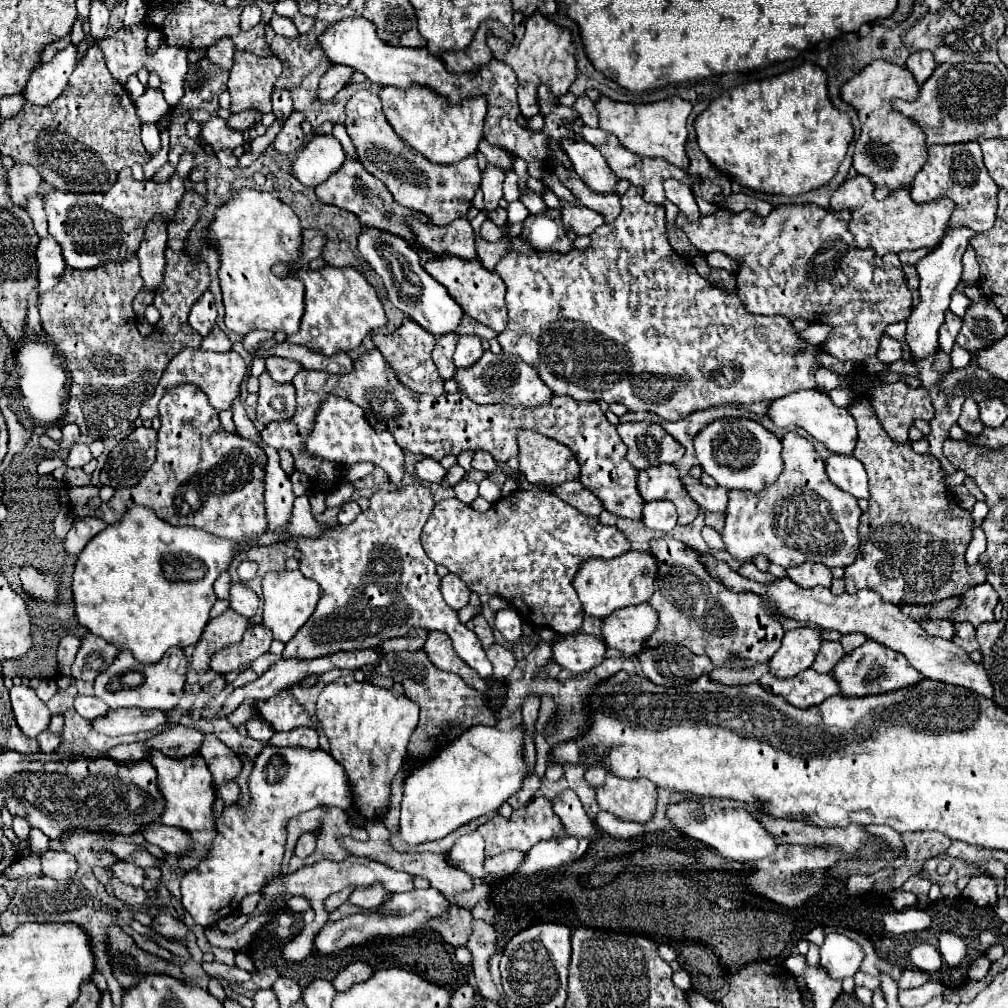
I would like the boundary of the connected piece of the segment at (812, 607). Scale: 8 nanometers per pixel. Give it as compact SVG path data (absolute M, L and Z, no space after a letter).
M698 552L698 556L706 564L706 570L710 572L710 576L714 576L714 580L718 580L720 584L726 584L726 588L730 588L734 592L754 592L758 596L768 598L770 602L776 604L778 612L784 618L792 618L792 620L798 620L802 624L814 624L814 626L820 626L824 630L836 630L840 634L862 632L866 638L870 638L878 644L884 644L886 648L892 648L894 652L906 656L908 662L924 678L962 686L962 688L968 688L968 690L972 690L980 696L986 696L986 698L992 696L992 684L990 684L990 678L984 672L982 664L974 664L970 660L970 656L962 648L958 648L954 642L926 634L916 620L910 620L902 614L900 606L882 600L878 596L878 592L874 592L874 590L860 590L854 596L846 594L846 592L840 596L834 596L828 588L822 588L822 586L800 588L790 578L776 578L770 584L760 584L760 582L754 582L750 578L740 576L726 562L716 560L712 554Z

